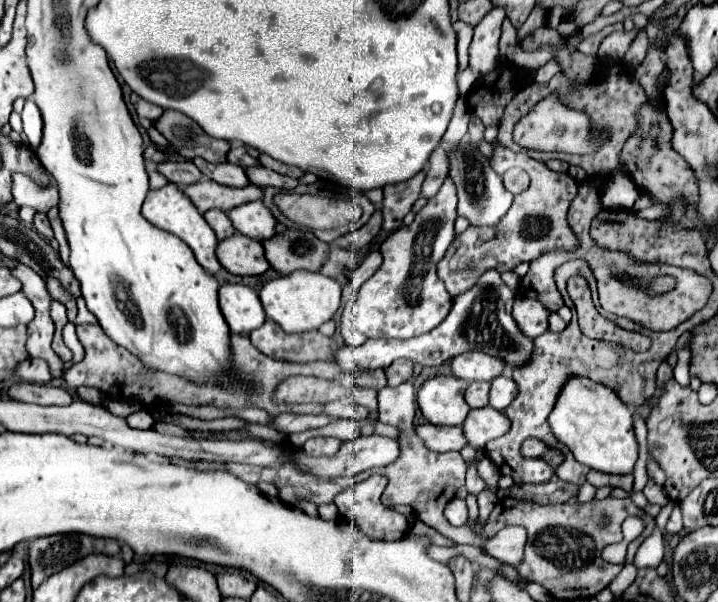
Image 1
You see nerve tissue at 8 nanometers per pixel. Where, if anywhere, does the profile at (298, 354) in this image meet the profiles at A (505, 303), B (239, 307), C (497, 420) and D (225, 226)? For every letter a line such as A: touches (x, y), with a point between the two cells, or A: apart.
A: touches (334, 352)
B: touches (258, 327)
C: apart
D: apart

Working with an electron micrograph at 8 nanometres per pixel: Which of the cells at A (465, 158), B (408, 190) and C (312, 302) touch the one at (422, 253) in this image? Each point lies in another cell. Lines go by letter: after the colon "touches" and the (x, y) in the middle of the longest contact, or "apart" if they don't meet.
A: touches (456, 195)
B: touches (395, 229)
C: apart

